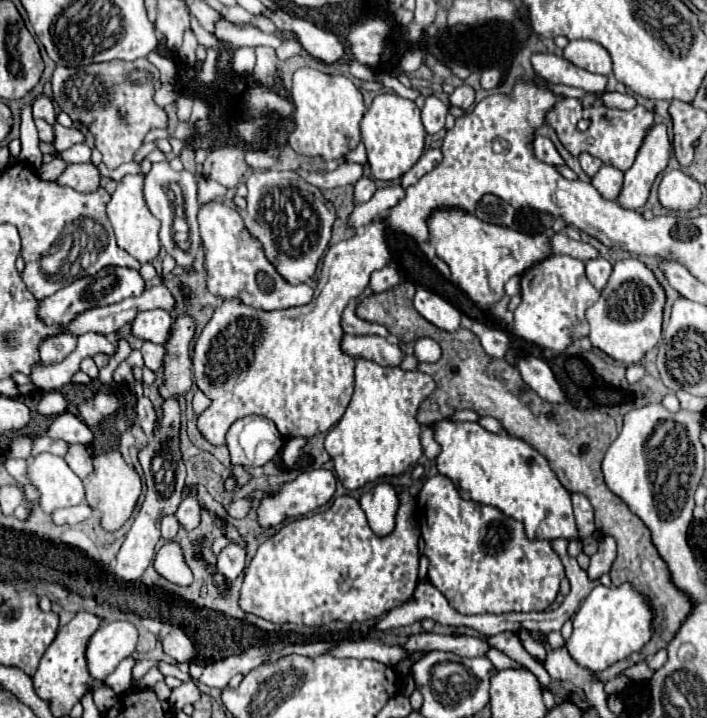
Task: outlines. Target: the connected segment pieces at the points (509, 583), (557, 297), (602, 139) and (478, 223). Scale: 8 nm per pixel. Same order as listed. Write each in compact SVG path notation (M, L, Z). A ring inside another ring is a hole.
M440 474L434 476L434 478L430 478L430 480L424 484L424 488L420 490L420 494L418 494L416 500L416 509L415 513L420 523L418 525L422 528L422 538L424 538L424 544L426 544L424 556L430 560L428 578L430 578L430 582L446 596L448 604L450 604L454 610L458 610L460 614L504 614L504 612L532 612L532 610L542 612L542 610L546 610L546 608L556 600L556 596L558 596L558 586L560 586L560 582L562 582L562 578L564 578L564 566L562 566L558 554L554 554L554 550L550 550L550 542L548 542L548 540L542 540L542 542L534 540L534 542L530 542L530 540L526 538L526 534L524 534L520 522L514 522L512 518L506 518L506 516L504 516L498 508L494 508L494 506L486 506L486 504L462 500L462 498L458 496L458 490L454 488L454 484L452 484L446 476L440 476Z
M552 256L522 276L522 302L514 310L516 336L550 350L566 350L574 340L588 336L586 308L600 298L584 272L584 262L572 256Z
M566 98L566 100L558 102L556 108L548 114L548 124L556 130L560 142L574 156L578 156L580 152L588 152L588 154L600 158L604 164L610 164L610 166L626 172L632 166L648 128L652 126L652 112L646 110L644 106L636 106L632 110L616 110L616 108L606 108L606 106L582 108L580 100ZM580 118L590 120L590 128L586 132L580 132L576 128L576 122Z
M436 210L430 216L430 246L436 248L436 254L450 266L450 281L462 288L470 300L476 304L496 304L504 298L504 284L514 276L530 268L540 256L546 258L550 252L548 238L542 234L542 244L536 238L530 238L518 230L506 230L502 226L490 226L482 220L478 220L474 214L462 214L462 210ZM444 212L454 212L444 220Z

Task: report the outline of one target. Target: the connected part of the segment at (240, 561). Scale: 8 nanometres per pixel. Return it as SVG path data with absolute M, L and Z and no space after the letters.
M228 544L218 554L218 570L226 578L236 578L244 570L246 562L246 550L238 544Z

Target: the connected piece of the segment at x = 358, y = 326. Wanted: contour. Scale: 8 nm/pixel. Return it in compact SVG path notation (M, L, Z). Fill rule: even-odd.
M344 310L342 312L342 330L346 334L382 334L382 332L388 332L384 326L380 324L374 324L374 322L366 322L366 320L360 320L352 310Z

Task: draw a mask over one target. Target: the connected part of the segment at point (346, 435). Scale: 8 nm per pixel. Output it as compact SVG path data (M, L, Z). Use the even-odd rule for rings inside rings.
M356 360L356 388L352 402L326 438L324 446L334 460L336 476L348 490L362 488L382 476L400 476L420 460L420 424L416 422L416 410L424 398L436 388L432 376L418 370L404 372L392 366L380 366L376 362Z

